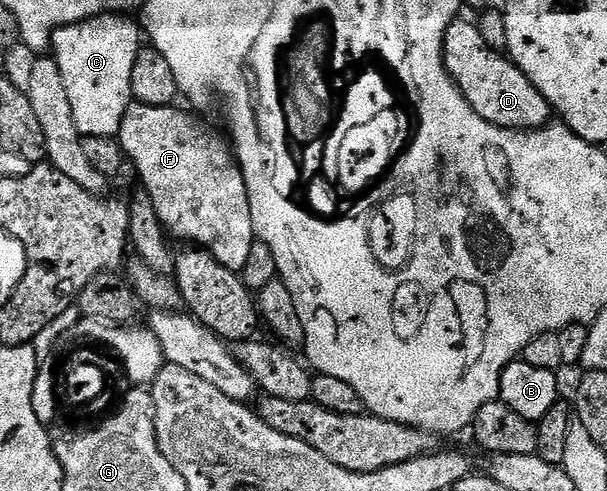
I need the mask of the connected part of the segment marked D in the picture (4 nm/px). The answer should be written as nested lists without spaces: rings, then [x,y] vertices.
[[[458,17],[446,29],[444,67],[474,113],[478,113],[478,117],[487,123],[506,131],[534,131],[538,127],[549,126],[551,119],[548,118],[553,118],[554,112],[546,97],[538,93],[526,73],[522,73],[522,69],[518,69],[511,58],[490,50],[475,22],[467,23],[464,17]]]

